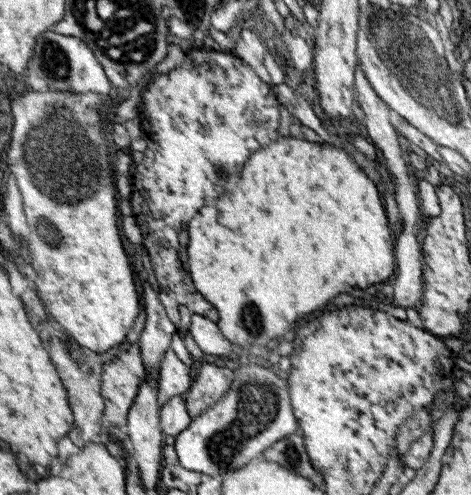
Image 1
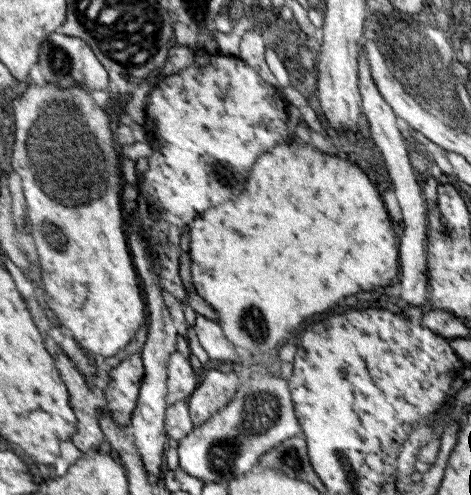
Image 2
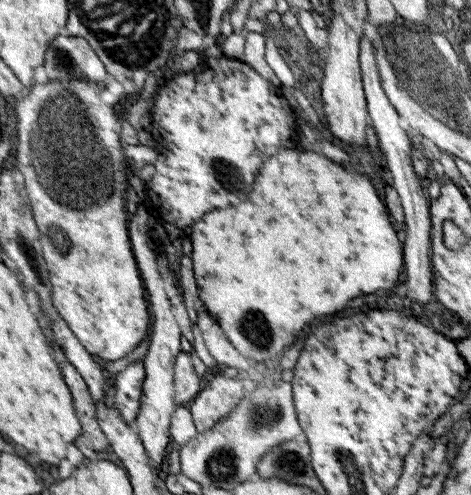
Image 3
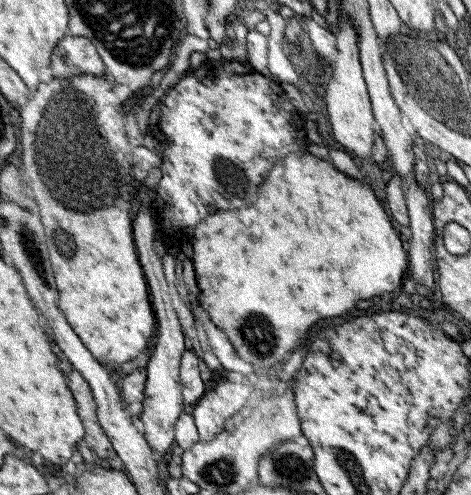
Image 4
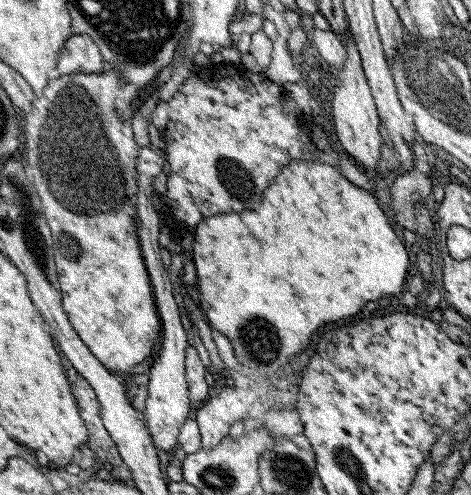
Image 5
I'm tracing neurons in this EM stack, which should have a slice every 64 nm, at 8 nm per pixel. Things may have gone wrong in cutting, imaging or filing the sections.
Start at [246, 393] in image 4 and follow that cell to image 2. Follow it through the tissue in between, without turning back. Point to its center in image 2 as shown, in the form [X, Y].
[217, 390]

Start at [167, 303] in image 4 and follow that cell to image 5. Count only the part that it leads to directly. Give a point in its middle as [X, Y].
[168, 406]

